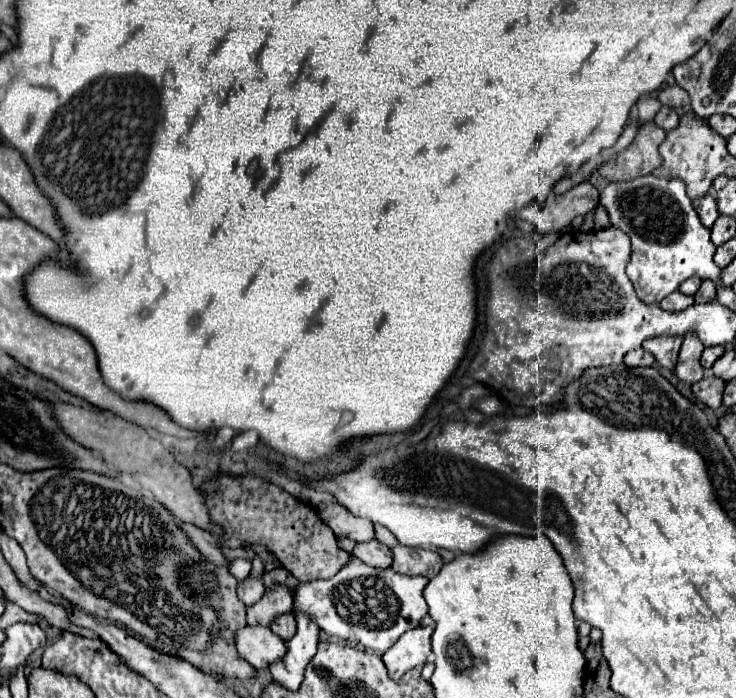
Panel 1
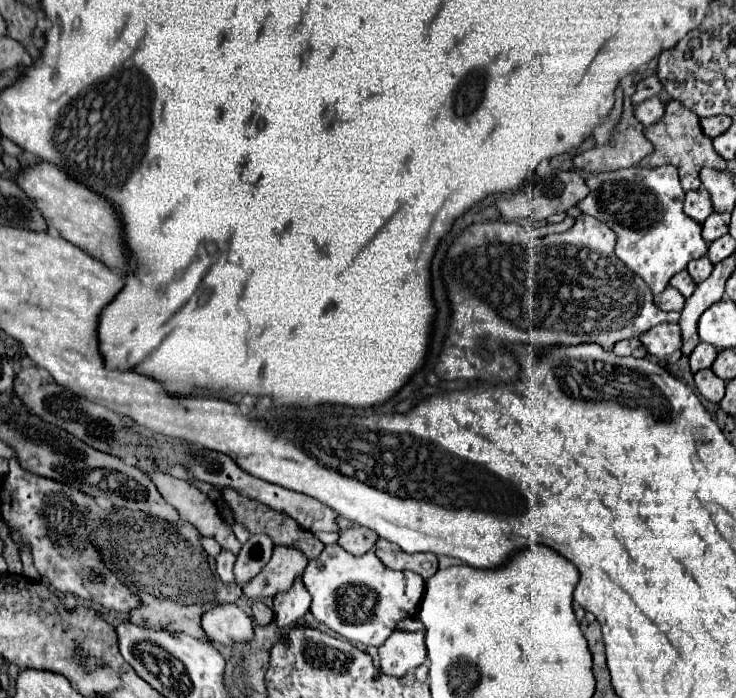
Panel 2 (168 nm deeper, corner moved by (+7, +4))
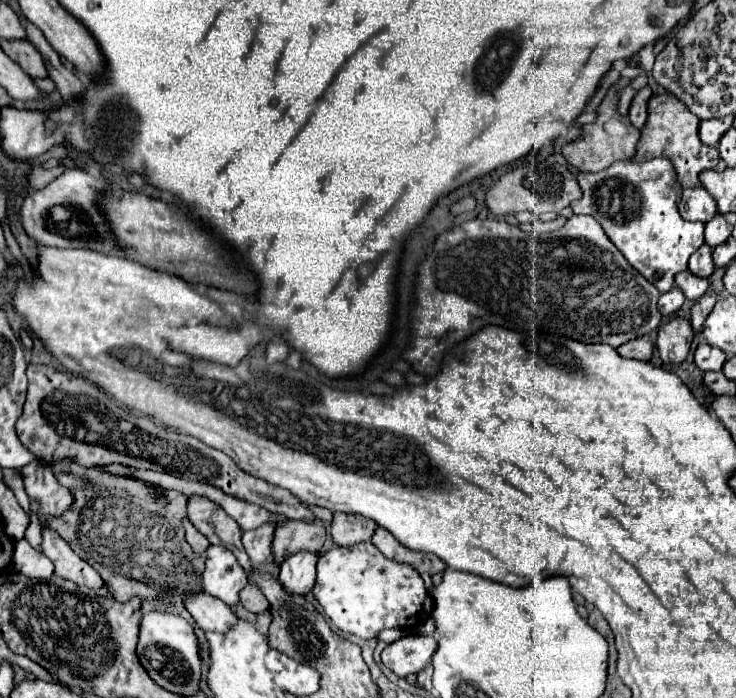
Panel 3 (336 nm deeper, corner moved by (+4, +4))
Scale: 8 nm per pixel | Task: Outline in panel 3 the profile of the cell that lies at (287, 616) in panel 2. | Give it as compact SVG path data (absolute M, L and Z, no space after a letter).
M300 550L282 562L278 578L288 592L308 594L316 582L316 562L318 554L310 550Z

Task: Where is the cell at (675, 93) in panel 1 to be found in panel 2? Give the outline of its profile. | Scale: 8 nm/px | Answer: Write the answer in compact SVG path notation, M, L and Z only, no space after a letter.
M649 76L649 78L643 78L639 84L637 84L637 92L633 94L633 104L641 104L645 102L647 98L653 98L653 96L659 96L659 92L663 90L663 82L657 78L657 76Z

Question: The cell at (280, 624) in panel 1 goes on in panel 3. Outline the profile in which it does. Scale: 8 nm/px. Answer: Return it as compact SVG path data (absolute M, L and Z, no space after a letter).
M246 584L246 586L242 588L242 592L240 592L240 602L242 602L242 606L244 606L248 612L252 612L252 614L260 614L260 612L264 612L264 610L270 608L270 604L268 604L268 600L264 598L262 590L260 590L258 586L252 586L252 584Z

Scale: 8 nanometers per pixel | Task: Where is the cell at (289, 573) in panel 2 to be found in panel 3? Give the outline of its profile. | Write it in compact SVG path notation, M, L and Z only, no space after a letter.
M286 520L276 526L274 540L272 540L272 554L278 564L284 562L286 556L298 552L298 548L320 552L326 540L326 524L322 520Z

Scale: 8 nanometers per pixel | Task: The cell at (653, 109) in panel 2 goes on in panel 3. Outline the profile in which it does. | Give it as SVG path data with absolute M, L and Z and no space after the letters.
M648 86L640 88L630 104L630 112L628 112L628 118L630 118L630 124L636 126L636 128L642 128L646 124L646 114L648 114L648 108L646 108L646 102L648 98L652 96L652 90Z

